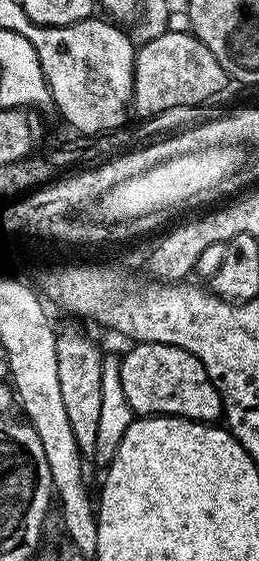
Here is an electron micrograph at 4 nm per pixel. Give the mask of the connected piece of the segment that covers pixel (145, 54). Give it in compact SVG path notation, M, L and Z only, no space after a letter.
M190 31L162 32L157 38L144 40L135 54L135 81L131 102L139 118L156 116L177 106L203 106L229 84L227 71L209 54L205 46Z

